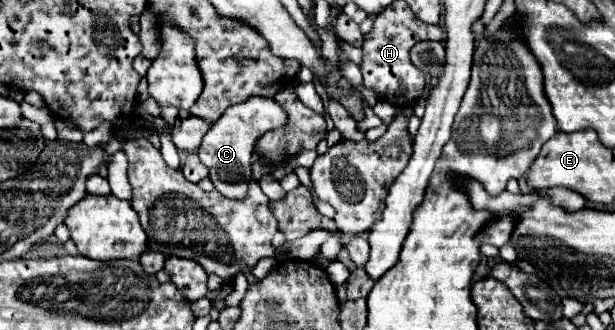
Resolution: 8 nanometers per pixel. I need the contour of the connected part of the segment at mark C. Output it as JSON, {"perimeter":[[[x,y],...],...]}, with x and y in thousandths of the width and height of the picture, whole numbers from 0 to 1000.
{"perimeter":[[[403,297],[403,309],[390,321],[374,321],[335,400],[322,473],[325,485],[341,509],[341,545],[348,570],[371,594],[371,600],[397,600],[403,582],[403,552],[410,545],[410,509],[407,509],[407,473],[413,455],[413,436],[439,394],[459,388],[468,370],[468,345],[459,333],[455,315],[442,309],[442,297]]]}

